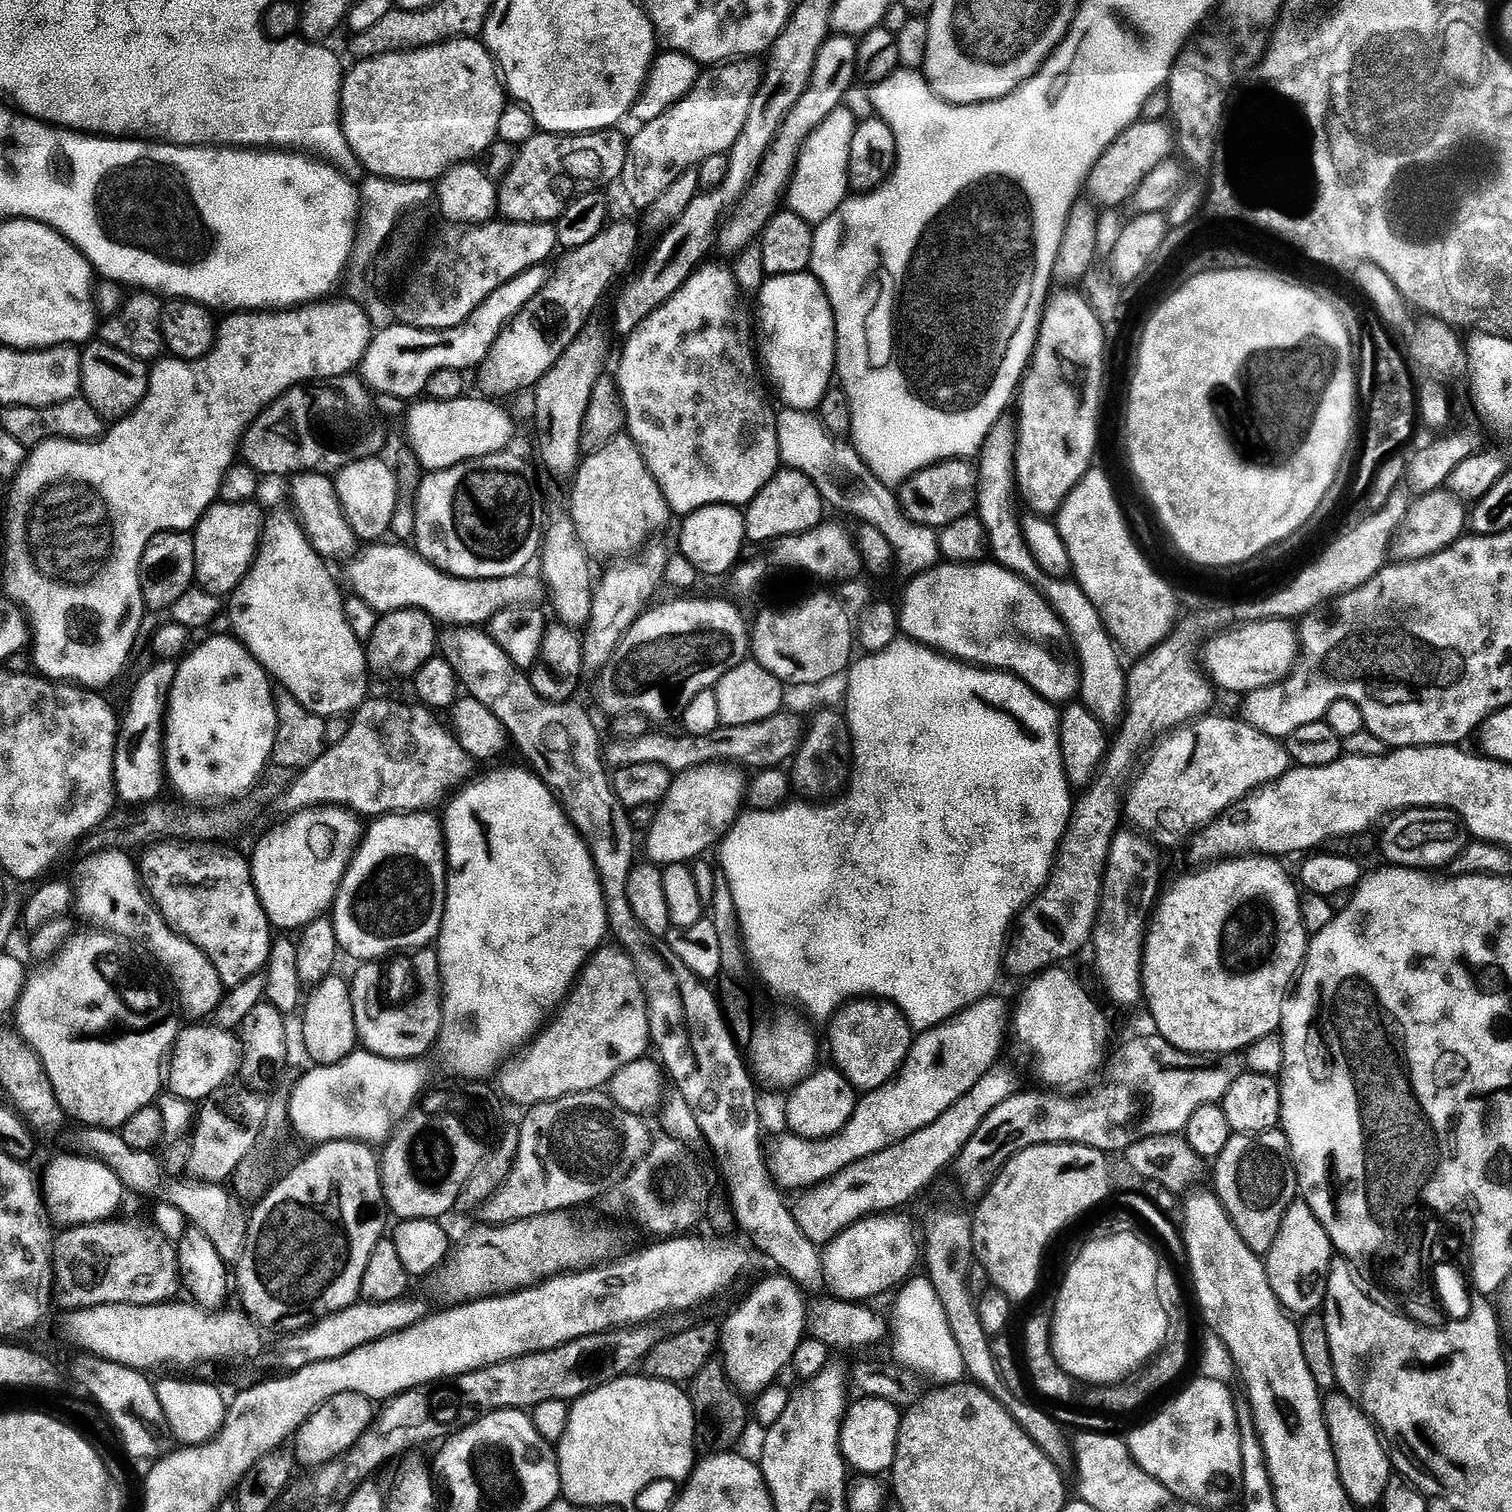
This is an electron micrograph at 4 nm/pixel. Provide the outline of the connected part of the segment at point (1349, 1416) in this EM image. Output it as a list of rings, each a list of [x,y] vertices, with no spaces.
[[[1332,1394],[1324,1400],[1324,1421],[1328,1427],[1328,1437],[1336,1455],[1336,1465],[1342,1486],[1357,1509],[1372,1508],[1381,1503],[1384,1491],[1394,1475],[1394,1465],[1389,1449],[1381,1433],[1363,1408],[1359,1408],[1350,1397]]]

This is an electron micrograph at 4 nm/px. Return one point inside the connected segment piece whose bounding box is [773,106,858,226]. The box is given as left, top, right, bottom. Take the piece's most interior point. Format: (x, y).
(817, 182)

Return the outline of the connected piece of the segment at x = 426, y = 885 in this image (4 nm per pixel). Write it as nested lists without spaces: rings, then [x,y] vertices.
[[[428,810],[409,812],[407,814],[389,814],[373,819],[372,824],[367,825],[362,839],[359,841],[356,854],[352,863],[348,865],[346,874],[342,878],[340,888],[336,892],[336,903],[330,919],[336,925],[336,940],[345,953],[356,959],[356,962],[380,962],[393,954],[403,953],[405,950],[419,950],[431,945],[440,935],[440,923],[444,921],[444,897],[448,894],[448,874],[446,871],[446,845],[444,842],[444,831],[439,819],[432,817],[433,813]]]

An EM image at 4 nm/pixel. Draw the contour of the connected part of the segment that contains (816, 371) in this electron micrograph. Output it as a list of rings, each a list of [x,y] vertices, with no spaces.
[[[811,271],[799,272],[788,280],[765,283],[762,296],[764,296],[762,364],[766,369],[767,379],[770,384],[770,379],[772,379],[777,394],[782,399],[788,400],[786,404],[789,409],[811,413],[819,409],[822,398],[829,388],[833,387],[836,376],[836,319],[832,313],[828,296]]]

